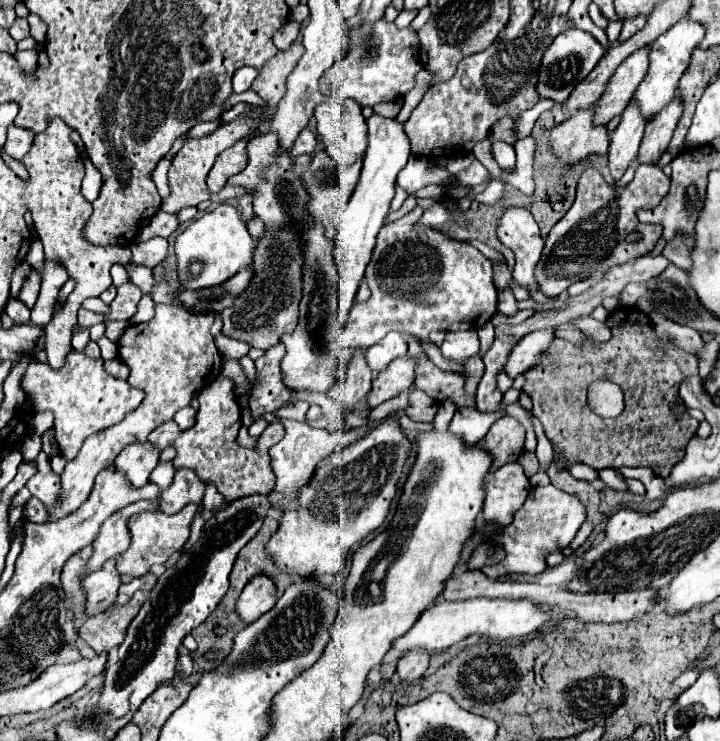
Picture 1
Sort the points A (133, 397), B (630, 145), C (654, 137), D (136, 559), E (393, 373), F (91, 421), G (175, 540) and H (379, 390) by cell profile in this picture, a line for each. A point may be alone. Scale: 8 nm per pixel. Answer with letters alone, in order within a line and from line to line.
A F
B
C
D G
E H

